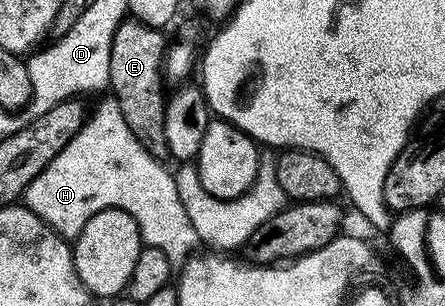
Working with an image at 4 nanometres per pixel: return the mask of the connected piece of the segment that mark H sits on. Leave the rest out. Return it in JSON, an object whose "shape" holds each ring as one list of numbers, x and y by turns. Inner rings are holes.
{"shape":[[108,97,97,107,93,115,91,112,79,132,68,141,66,148,27,186,23,196,24,204,65,239,76,238,82,227,98,211,124,210,139,223,141,242,149,248,162,251,172,266,178,267,188,259,195,250,193,248,199,246,199,233,187,204,182,203,175,179,163,165,163,162,142,147,140,140,126,126,120,105,115,98]]}

